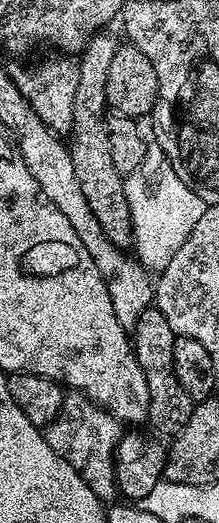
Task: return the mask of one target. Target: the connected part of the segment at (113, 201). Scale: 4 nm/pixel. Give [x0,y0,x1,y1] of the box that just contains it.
[68,33,133,249]

